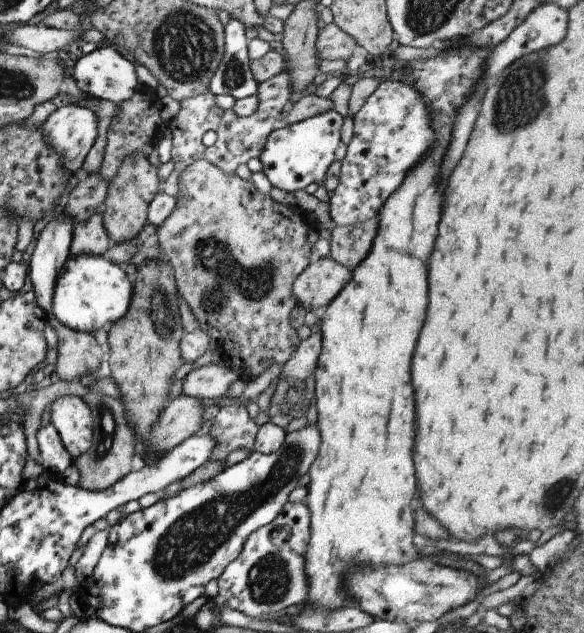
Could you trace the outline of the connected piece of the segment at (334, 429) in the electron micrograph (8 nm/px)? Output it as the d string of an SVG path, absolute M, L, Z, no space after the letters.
M454 39L443 41L444 44L457 42L455 45L448 45L432 58L418 59L410 61L402 70L398 81L413 85L413 89L420 93L425 109L429 114L429 125L433 130L433 147L404 175L399 182L398 188L388 198L384 199L380 210L376 213L378 228L370 247L370 252L366 258L351 270L350 280L344 284L342 290L325 306L324 314L319 320L321 334L321 353L318 357L316 368L314 369L314 394L316 402L314 406L317 412L316 426L319 428L321 443L317 450L317 457L309 468L308 478L310 481L306 486L307 494L304 503L308 507L309 537L305 554L305 573L310 584L310 592L305 598L304 607L301 611L307 611L310 606L314 608L340 608L346 602L346 596L342 592L342 574L346 568L360 564L360 566L378 565L401 565L414 559L422 559L412 545L414 535L412 528L412 498L416 498L416 478L414 478L414 464L412 464L412 442L414 442L414 398L412 398L412 386L410 386L410 356L416 346L418 330L424 322L424 312L426 312L426 264L422 260L428 260L434 236L436 236L436 224L440 220L440 210L442 210L442 192L440 192L439 173L441 164L449 142L451 141L451 130L455 120L455 112L458 106L462 105L475 91L479 81L483 78L485 62L492 52L492 47L477 47L464 41L464 39Z

